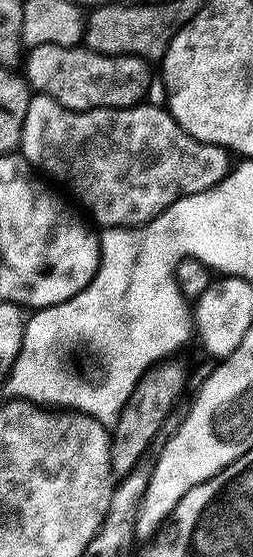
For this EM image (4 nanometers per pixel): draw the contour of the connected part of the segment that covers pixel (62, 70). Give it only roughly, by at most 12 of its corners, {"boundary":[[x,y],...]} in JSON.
{"boundary":[[32,47],[32,92],[71,111],[134,107],[153,72],[135,55]]}

